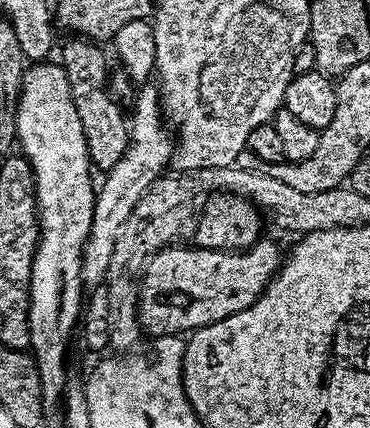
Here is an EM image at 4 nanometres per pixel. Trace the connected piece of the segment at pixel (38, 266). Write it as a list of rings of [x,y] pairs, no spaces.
[[[36,60],[25,69],[24,78],[20,81],[20,97],[16,99],[16,142],[18,143],[19,153],[28,161],[28,166],[32,170],[34,176],[34,184],[36,185],[36,216],[40,219],[40,239],[36,245],[34,252],[34,260],[32,261],[32,271],[30,272],[30,280],[28,281],[28,344],[30,353],[36,360],[36,367],[40,373],[40,387],[44,393],[45,403],[59,403],[62,395],[66,390],[66,381],[68,370],[64,365],[68,362],[68,345],[72,342],[72,333],[77,333],[78,327],[82,322],[82,307],[86,302],[86,287],[80,276],[82,268],[82,256],[84,255],[84,245],[88,239],[90,232],[90,224],[94,216],[94,204],[96,203],[97,187],[92,186],[92,174],[94,175],[94,167],[88,157],[88,149],[86,148],[86,136],[82,136],[82,120],[78,120],[78,111],[74,108],[74,96],[70,96],[70,80],[66,80],[66,72],[64,67],[52,60]]]

